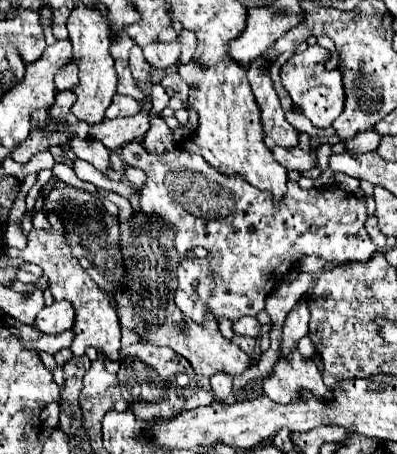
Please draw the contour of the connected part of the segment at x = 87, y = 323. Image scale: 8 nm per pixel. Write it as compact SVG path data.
M45 211L45 217L51 225L51 231L31 231L27 235L29 245L17 253L19 259L35 263L43 269L43 275L49 277L49 285L51 285L51 293L55 299L67 299L73 303L75 307L75 325L73 331L77 333L77 339L71 345L73 355L83 355L87 345L93 345L97 349L103 349L105 355L111 361L119 359L119 349L121 349L121 327L119 327L119 319L117 313L111 307L109 295L99 289L99 285L95 281L91 281L91 277L87 275L87 271L79 265L79 261L71 255L71 247L63 237L63 221L55 211Z

